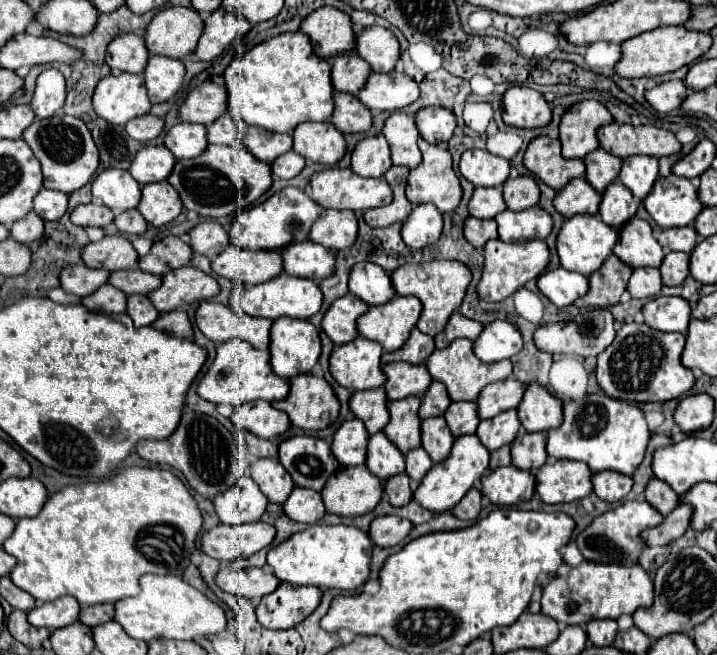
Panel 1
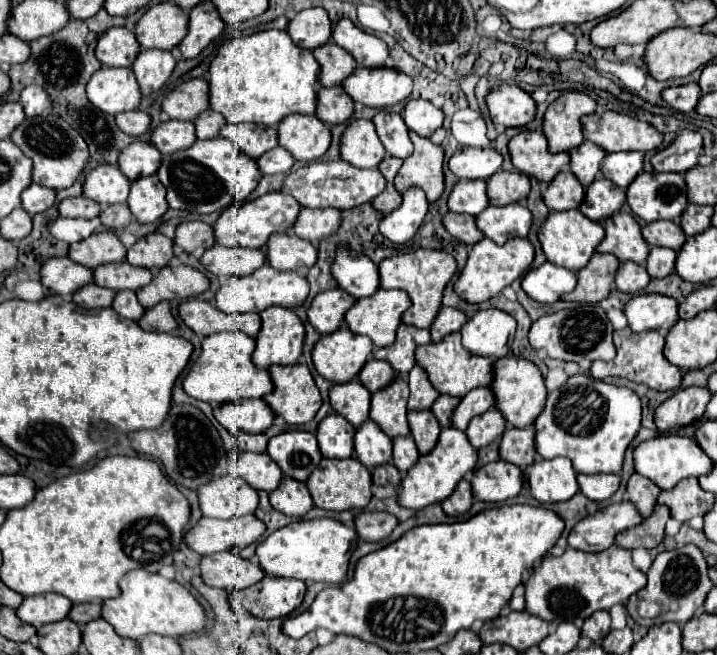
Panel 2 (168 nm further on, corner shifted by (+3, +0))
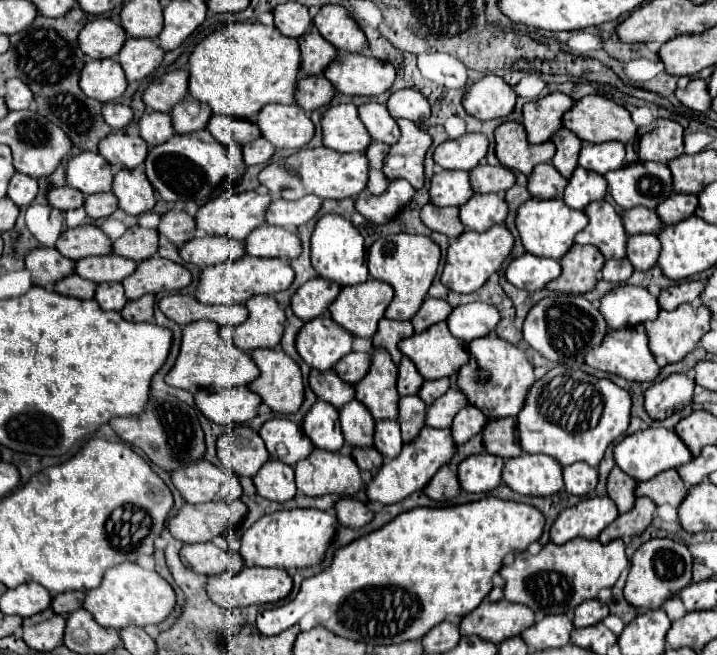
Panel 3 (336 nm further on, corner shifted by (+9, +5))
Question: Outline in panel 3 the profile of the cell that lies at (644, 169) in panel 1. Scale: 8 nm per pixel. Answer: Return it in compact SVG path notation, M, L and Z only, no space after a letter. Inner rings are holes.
M608 141L608 143L598 143L598 145L590 145L584 143L582 151L580 151L580 167L584 169L592 169L600 175L606 175L608 171L620 169L624 167L624 143L618 141Z

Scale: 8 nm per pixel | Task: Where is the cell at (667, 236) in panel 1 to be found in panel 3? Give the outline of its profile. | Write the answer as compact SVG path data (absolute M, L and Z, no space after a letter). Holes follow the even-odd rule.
M632 207L624 213L622 219L628 235L640 235L640 233L658 235L658 231L662 229L662 221L658 221L656 211L646 207Z

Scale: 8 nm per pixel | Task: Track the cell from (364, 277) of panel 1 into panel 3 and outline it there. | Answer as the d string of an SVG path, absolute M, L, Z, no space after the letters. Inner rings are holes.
M324 215L312 233L312 265L322 279L334 281L340 287L368 281L366 247L356 227L340 215Z

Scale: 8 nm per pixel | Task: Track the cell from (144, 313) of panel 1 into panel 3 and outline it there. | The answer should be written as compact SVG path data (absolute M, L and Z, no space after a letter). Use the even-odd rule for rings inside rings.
M100 283L96 289L96 301L104 311L122 311L128 299L122 283Z

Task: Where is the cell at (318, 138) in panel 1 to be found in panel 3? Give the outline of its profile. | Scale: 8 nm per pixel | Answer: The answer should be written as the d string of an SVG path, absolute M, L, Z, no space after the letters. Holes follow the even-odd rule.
M268 105L256 123L262 137L282 149L302 149L314 137L314 123L298 105Z

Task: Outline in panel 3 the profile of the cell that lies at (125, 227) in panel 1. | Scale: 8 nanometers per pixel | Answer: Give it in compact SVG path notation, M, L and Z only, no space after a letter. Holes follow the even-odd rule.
M96 193L96 195L88 195L84 209L88 213L88 217L92 219L104 219L110 217L116 209L118 209L118 199L114 193Z

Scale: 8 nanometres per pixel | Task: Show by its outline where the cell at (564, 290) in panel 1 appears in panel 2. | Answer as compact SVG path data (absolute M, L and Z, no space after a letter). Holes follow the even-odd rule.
M544 262L542 266L528 270L522 278L522 290L540 304L552 304L560 300L560 296L572 292L574 286L576 274L552 262Z

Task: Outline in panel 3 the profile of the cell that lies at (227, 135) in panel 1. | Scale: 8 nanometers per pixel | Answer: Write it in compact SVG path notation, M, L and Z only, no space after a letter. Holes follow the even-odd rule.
M186 97L172 109L172 125L178 133L192 133L204 129L210 117L212 117L210 105L196 101L192 97Z

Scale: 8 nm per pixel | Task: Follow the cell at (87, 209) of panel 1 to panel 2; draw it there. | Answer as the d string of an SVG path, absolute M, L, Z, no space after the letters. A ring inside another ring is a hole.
M84 196L64 198L58 210L60 210L60 216L66 216L66 218L96 218L100 214L100 206L94 200L86 200Z

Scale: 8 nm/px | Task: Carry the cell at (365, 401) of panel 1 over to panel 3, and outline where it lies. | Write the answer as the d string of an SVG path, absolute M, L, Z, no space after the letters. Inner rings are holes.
M312 371L310 373L310 387L318 395L318 399L324 399L326 403L340 409L342 405L356 399L354 387L340 379L334 371Z

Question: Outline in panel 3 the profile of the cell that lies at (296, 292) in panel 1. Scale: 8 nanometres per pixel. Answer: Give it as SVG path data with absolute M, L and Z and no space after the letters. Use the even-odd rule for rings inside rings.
M244 255L234 261L210 265L202 269L196 299L206 305L244 305L254 295L276 295L290 287L294 281L294 269L280 259L254 259Z

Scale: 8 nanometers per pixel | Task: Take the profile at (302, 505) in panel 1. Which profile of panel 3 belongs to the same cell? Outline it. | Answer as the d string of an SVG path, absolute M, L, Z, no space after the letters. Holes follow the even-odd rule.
M270 459L260 471L258 475L252 479L258 495L262 495L264 499L270 501L290 501L296 497L296 483L294 483L294 469L286 463L274 461Z

